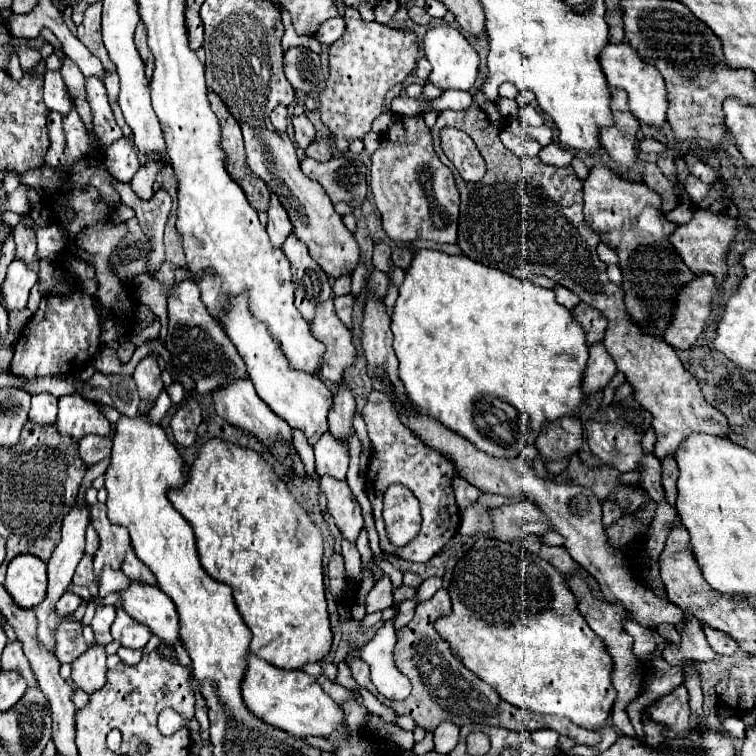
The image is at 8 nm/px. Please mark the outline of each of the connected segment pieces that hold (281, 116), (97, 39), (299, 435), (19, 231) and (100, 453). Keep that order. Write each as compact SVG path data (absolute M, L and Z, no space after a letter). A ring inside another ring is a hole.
M276 106L274 112L270 114L270 122L274 124L276 130L286 132L286 124L288 124L288 108L286 108L286 106Z
M102 1L96 2L96 4L90 4L84 12L84 20L82 24L78 26L78 40L96 56L100 58L102 66L106 72L112 72L114 70L114 64L112 60L108 60L108 52L104 48L101 33L101 15L102 15Z
M293 429L293 436L293 445L295 446L306 471L312 477L312 479L318 483L319 477L315 472L315 458L312 446L308 443L302 431Z
M16 228L14 230L16 242L16 258L24 260L28 268L38 272L38 252L36 252L36 232L34 228Z
M88 434L84 436L80 442L80 456L86 462L86 466L94 466L100 460L110 456L112 450L112 440L110 436L96 436L96 434Z

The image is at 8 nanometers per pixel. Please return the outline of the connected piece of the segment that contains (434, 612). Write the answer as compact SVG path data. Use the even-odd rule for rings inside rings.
M438 590L434 594L434 598L430 598L428 602L416 604L416 614L414 618L400 630L396 630L398 642L394 646L394 662L396 668L410 678L412 682L412 694L402 700L402 702L394 702L384 698L376 686L370 680L370 668L366 662L362 662L360 658L348 656L346 662L352 670L354 680L366 688L368 692L372 692L384 706L390 706L394 712L398 714L410 714L416 724L424 730L434 730L440 722L454 722L458 726L476 722L476 724L490 724L490 726L500 726L500 728L512 728L516 730L516 716L514 716L514 708L512 704L500 700L500 696L496 694L494 688L490 688L484 680L480 680L474 672L470 672L464 664L460 664L458 658L452 656L450 646L446 640L440 638L440 634L434 630L434 622L438 616L448 614L450 612L450 596L446 590Z

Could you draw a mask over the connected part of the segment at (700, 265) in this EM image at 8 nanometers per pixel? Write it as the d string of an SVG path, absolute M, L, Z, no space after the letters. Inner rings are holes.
M696 208L694 210L694 216L690 222L678 226L670 240L672 240L672 246L676 248L676 252L680 252L680 258L684 260L684 264L694 272L694 274L702 274L702 272L708 272L712 276L716 276L718 280L724 280L726 278L726 252L728 252L728 246L732 244L736 236L736 220L730 218L728 214L716 214L712 210L700 210Z

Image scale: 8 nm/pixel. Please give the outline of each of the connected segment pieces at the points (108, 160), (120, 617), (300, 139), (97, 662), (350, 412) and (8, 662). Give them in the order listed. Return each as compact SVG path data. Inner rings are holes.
M124 136L116 140L112 146L108 146L104 164L110 170L110 174L122 182L130 182L140 168L138 154L130 144L130 140Z
M122 608L116 610L116 620L112 624L112 638L114 640L118 640L126 648L142 650L146 646L146 642L150 640L150 636L152 634L148 632L146 624L132 620Z
M306 114L292 116L292 126L294 126L294 138L296 138L298 146L304 150L316 138L316 130L314 130L312 122L306 118Z
M94 644L72 662L72 682L76 688L92 694L106 684L106 670L106 650Z
M340 384L340 388L334 392L334 402L328 412L328 428L330 432L348 442L348 430L352 428L352 416L354 416L354 396L346 384Z
M18 640L6 644L6 648L2 652L2 670L16 670L16 672L20 672L28 680L28 688L38 686L38 682L36 682L36 678L34 678L34 674L30 670L30 664L28 664Z

